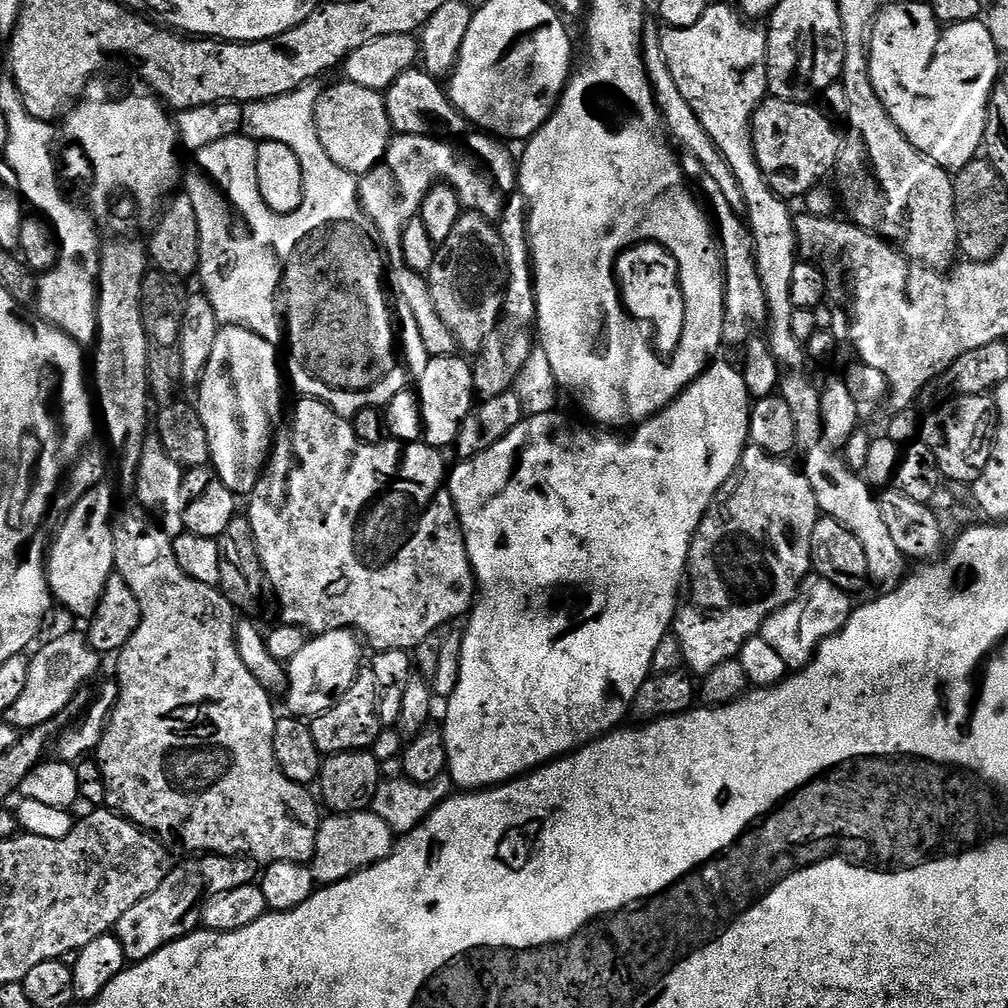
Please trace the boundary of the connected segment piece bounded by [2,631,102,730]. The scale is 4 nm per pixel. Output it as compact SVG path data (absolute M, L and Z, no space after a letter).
M83 631L64 632L42 644L31 653L28 662L30 674L22 694L18 694L18 698L14 698L11 706L2 713L4 721L17 730L52 724L55 716L71 707L73 698L85 687L84 683L94 679L100 668L101 653L88 645L88 637Z

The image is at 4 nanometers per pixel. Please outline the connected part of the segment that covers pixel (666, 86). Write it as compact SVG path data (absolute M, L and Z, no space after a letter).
M645 39L642 51L644 68L648 72L648 81L652 84L652 93L656 95L656 105L666 123L671 139L677 145L680 143L685 148L683 151L687 155L698 158L698 162L702 162L703 175L712 180L714 186L718 186L718 190L722 190L722 195L726 198L726 202L730 202L734 211L741 214L746 213L746 197L742 194L742 186L738 186L738 178L734 178L734 170L730 170L726 158L722 158L722 154L718 150L718 146L714 146L710 134L706 134L706 130L702 130L702 122L698 122L698 114L694 114L694 110L690 110L690 102L686 102L684 95L678 90L678 85L674 82L673 75L670 74L670 62L666 62L666 54L662 54L660 49L659 39Z

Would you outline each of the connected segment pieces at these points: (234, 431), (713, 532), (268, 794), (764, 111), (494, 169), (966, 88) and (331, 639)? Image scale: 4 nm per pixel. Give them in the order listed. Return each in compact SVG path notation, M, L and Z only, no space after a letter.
M238 324L221 327L218 338L214 338L214 350L210 350L210 358L200 376L200 397L194 400L194 407L202 418L202 426L206 426L212 455L211 467L216 469L224 485L234 494L251 494L267 465L276 415L280 412L280 376L282 380L277 345L266 342L266 338Z
M755 446L745 448L744 456L740 460L739 466L736 467L734 474L730 474L728 481L718 490L718 494L710 502L710 506L698 526L698 530L692 535L692 545L688 555L688 570L686 573L686 580L690 587L687 589L686 599L681 603L677 611L674 621L674 635L676 641L682 646L682 654L684 655L687 671L695 674L697 677L703 678L707 676L710 670L714 670L714 666L722 666L722 662L737 659L746 641L759 633L761 626L766 622L766 618L770 618L770 614L774 614L796 597L801 584L807 581L812 572L810 538L814 538L814 526L822 513L818 502L814 498L814 490L810 490L810 482L805 478L803 471L797 465L795 468L794 465L788 463L792 462L784 458L773 458Z
M135 506L136 508L128 508L124 513L117 515L114 520L114 527L112 529L112 545L114 546L114 572L115 575L121 576L124 579L126 586L134 592L134 598L138 598L138 606L140 607L140 621L138 628L134 630L134 634L130 638L130 642L126 642L126 646L121 648L116 660L116 677L114 683L118 689L116 694L116 704L112 708L112 714L108 718L108 725L102 734L102 742L96 747L94 759L99 764L102 770L102 778L106 782L106 804L109 809L115 810L124 816L130 822L134 822L139 828L146 832L157 836L159 840L163 840L165 845L172 846L176 839L180 839L184 843L185 853L188 854L211 854L213 856L243 856L249 860L256 861L257 865L267 866L274 862L298 862L299 864L308 864L312 859L314 850L316 849L316 839L318 838L318 830L320 829L320 822L322 819L321 809L318 807L318 800L315 795L312 796L307 787L303 784L295 784L290 782L290 778L286 778L286 774L282 774L282 770L278 766L278 762L274 758L274 730L276 729L276 722L278 713L272 709L274 704L273 697L269 696L266 690L262 690L262 686L258 686L258 678L254 678L254 674L250 674L250 670L246 670L246 665L242 663L242 657L238 655L238 646L236 645L236 626L238 623L237 613L234 611L232 604L226 599L223 591L219 587L203 584L194 578L190 578L188 574L180 566L174 558L174 546L172 545L173 537L167 536L159 523L150 515L147 508L143 506Z
M765 99L752 119L752 145L758 166L770 178L773 190L778 196L793 198L792 196L807 197L813 188L821 183L824 175L831 173L840 158L842 132L836 128L829 117L815 103L797 102L794 100Z
M488 134L476 135L480 136L469 135L461 148L456 145L459 143L444 138L393 135L388 141L384 159L358 180L360 204L376 227L376 235L384 249L391 287L406 302L406 306L410 306L410 314L414 314L414 322L418 322L418 334L422 334L422 346L426 346L429 357L453 355L457 351L456 339L446 330L446 322L438 318L427 279L406 266L406 258L402 258L402 234L407 224L419 217L426 194L437 182L451 184L457 190L472 188L471 211L500 217L504 201L513 195L517 187L518 164L499 139Z
M931 3L924 4L892 4L881 7L880 13L872 23L872 34L868 42L868 69L874 90L878 98L884 104L884 109L890 114L892 121L902 130L902 134L914 145L923 156L928 156L938 166L949 170L957 170L966 166L971 160L977 159L984 143L984 131L986 130L986 118L988 117L988 103L992 97L992 89L997 87L996 75L1000 72L1001 53L996 51L994 42L990 39L990 30L986 30L983 19L962 22L961 24L949 24L944 31L944 52L940 52L940 31L942 25L932 12Z
M343 628L333 632L321 632L313 635L294 654L294 658L287 661L288 700L287 711L297 718L315 718L321 716L330 706L334 706L350 690L354 678L360 672L360 644L357 633Z

